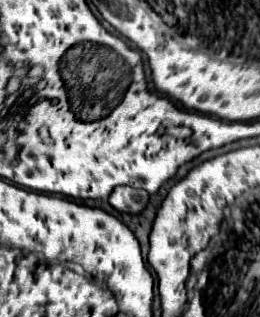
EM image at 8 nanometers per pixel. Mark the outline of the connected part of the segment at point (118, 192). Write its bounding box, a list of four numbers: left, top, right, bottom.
[108,186,148,214]

